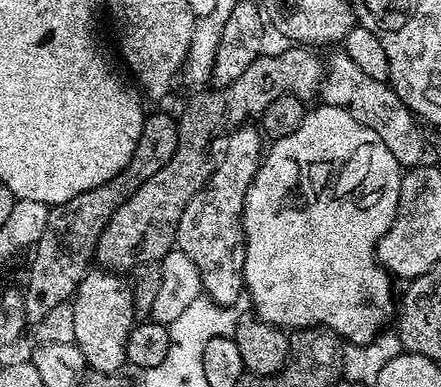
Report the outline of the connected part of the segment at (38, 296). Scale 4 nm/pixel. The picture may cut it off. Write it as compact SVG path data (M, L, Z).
M149 113L142 124L142 136L138 136L138 144L134 148L134 156L106 184L98 184L90 192L82 196L74 196L74 200L66 200L62 204L51 207L46 220L46 228L40 239L36 241L34 253L36 259L28 270L28 290L23 291L24 321L34 324L46 317L57 304L71 302L78 284L90 269L96 253L96 245L114 212L150 180L157 172L162 172L166 164L174 156L174 148L178 148L177 119L168 114Z

